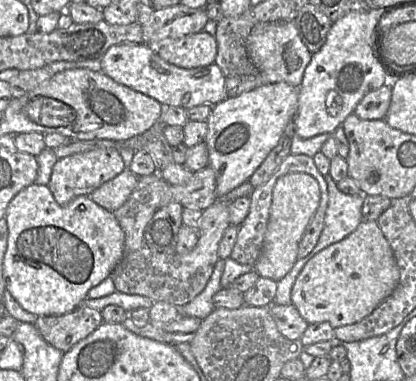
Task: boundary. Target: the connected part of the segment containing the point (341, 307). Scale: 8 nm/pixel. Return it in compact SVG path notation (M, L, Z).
M362 221L354 232L312 257L296 278L291 302L308 324L328 322L334 329L370 315L398 286L400 271L377 221Z

